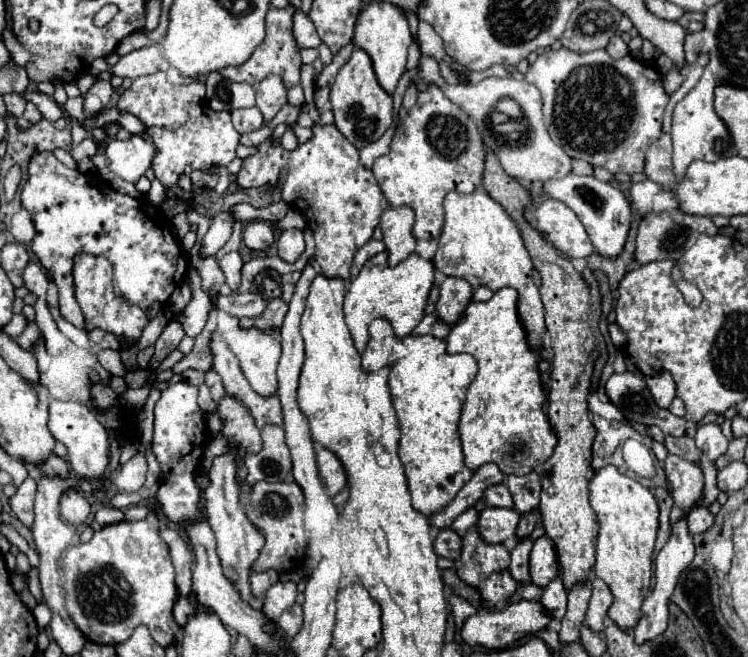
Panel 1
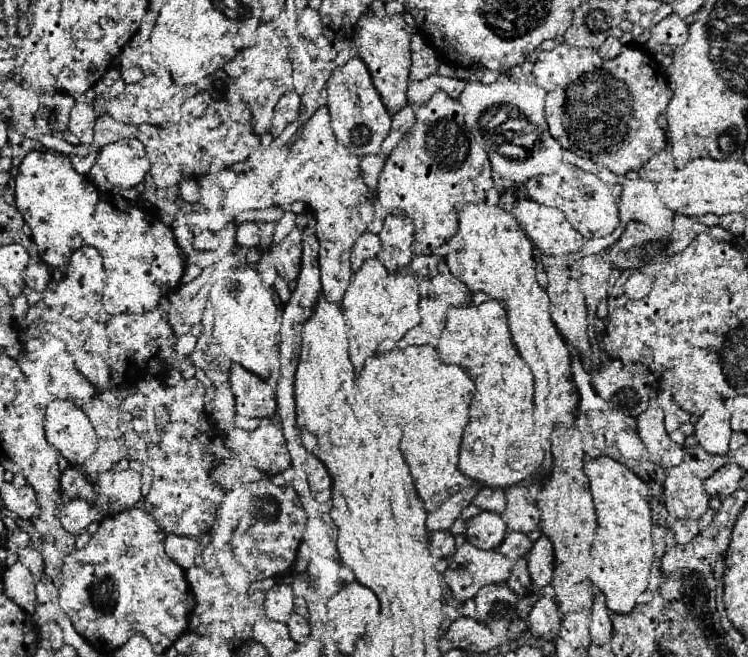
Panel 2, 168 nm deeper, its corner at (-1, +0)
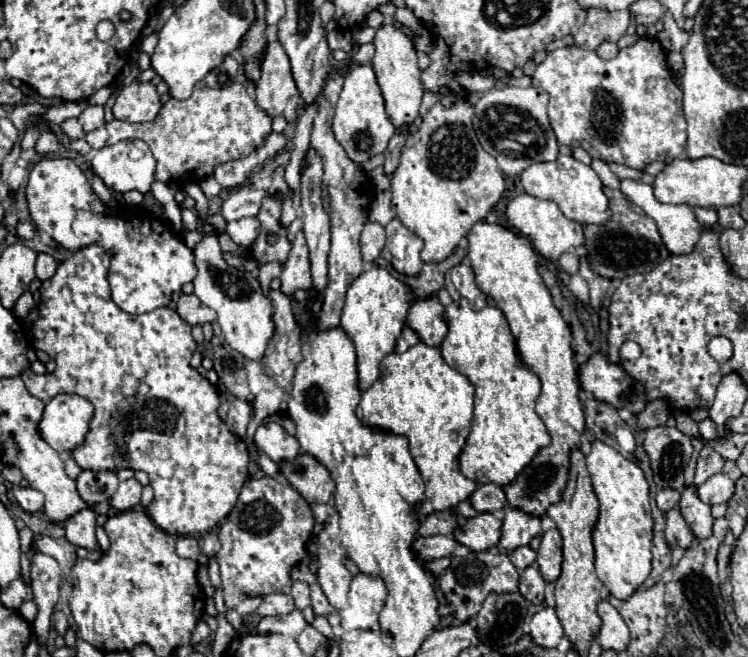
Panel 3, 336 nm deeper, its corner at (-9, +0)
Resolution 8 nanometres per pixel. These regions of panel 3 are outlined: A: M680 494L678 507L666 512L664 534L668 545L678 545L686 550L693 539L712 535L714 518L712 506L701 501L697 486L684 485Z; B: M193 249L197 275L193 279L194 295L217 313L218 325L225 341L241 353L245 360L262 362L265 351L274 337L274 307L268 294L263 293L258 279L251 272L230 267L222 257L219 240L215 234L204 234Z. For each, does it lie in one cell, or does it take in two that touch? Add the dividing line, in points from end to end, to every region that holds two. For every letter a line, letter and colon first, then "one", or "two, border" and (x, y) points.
A: two, border (677, 507), (686, 522), (696, 537)
B: one

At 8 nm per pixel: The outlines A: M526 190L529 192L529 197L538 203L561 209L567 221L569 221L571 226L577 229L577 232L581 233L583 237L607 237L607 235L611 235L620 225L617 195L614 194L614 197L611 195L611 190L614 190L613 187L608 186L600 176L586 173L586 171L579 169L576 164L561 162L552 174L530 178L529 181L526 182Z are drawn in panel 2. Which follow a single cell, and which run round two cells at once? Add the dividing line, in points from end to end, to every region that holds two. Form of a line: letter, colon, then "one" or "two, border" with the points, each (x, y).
A: one

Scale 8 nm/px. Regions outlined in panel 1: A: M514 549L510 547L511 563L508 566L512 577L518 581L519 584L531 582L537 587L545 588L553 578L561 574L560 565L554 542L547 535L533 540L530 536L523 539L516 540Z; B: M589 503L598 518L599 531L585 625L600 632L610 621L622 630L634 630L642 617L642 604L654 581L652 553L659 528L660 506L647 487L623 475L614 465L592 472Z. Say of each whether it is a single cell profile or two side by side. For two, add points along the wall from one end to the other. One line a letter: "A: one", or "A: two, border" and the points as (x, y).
A: two, border (533, 540), (528, 557), (530, 580)
B: two, border (592, 574), (594, 573), (611, 592), (612, 600), (606, 613), (608, 620)

